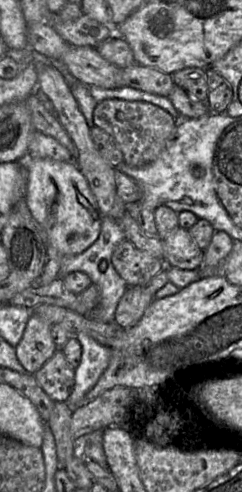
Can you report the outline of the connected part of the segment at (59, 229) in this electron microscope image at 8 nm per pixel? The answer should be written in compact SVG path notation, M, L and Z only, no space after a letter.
M29 154L28 158L21 158L20 160L24 160L24 167L26 169L26 205L34 221L45 233L46 263L39 277L39 285L48 285L59 277L60 264L63 257L83 253L97 240L104 216L99 210L87 179L74 162L31 158Z

